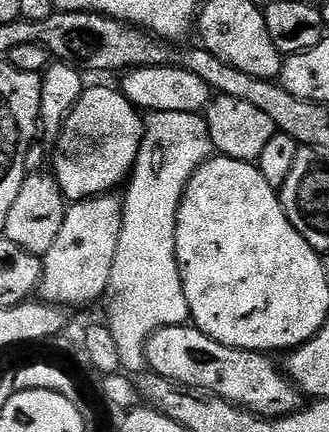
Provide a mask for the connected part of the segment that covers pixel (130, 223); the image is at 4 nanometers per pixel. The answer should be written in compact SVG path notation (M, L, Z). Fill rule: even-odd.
M150 113L145 118L142 146L138 148L134 171L125 186L127 189L126 197L124 196L122 201L122 230L118 236L116 259L112 263L108 290L108 302L110 301L108 324L112 331L112 339L116 339L122 369L127 374L138 375L147 368L146 340L154 332L164 327L185 325L190 321L188 299L184 299L182 276L176 259L176 219L182 196L192 175L205 161L210 160L214 152L205 116Z

